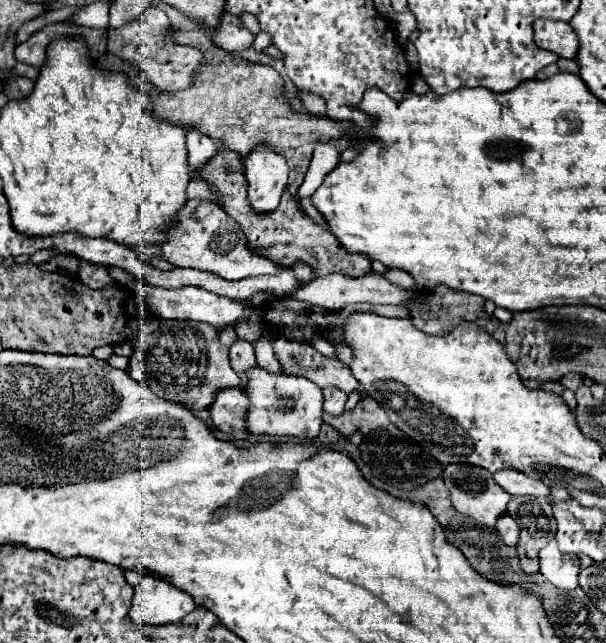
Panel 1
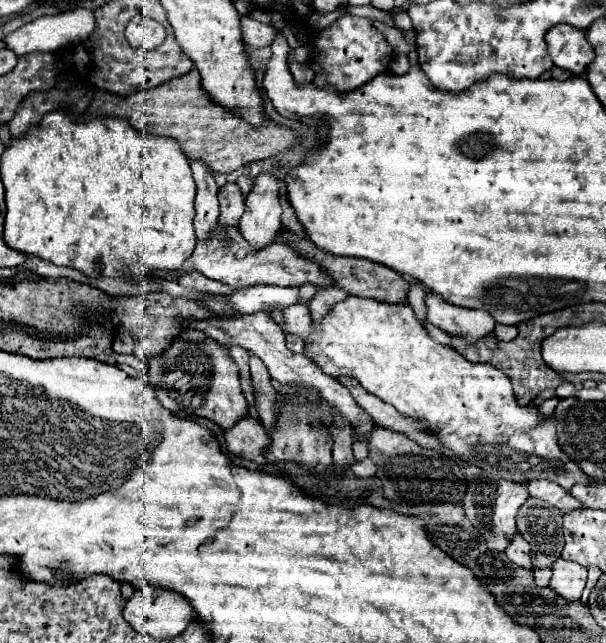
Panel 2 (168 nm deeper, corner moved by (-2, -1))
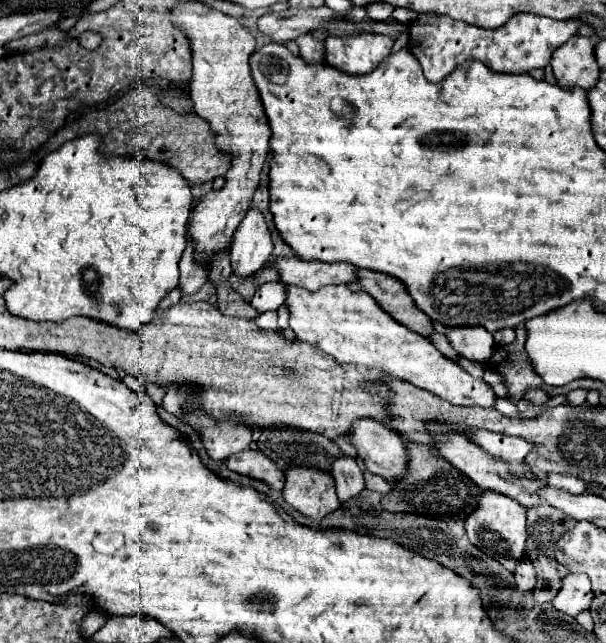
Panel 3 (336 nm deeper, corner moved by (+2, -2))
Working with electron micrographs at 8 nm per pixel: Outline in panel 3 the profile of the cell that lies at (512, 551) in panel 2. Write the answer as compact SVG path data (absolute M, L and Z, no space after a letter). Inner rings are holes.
M522 559L522 561L520 561L514 579L516 579L516 587L518 587L520 591L532 591L532 589L534 589L534 585L536 585L536 575L534 575L534 567L532 567L532 563L530 563L528 559Z

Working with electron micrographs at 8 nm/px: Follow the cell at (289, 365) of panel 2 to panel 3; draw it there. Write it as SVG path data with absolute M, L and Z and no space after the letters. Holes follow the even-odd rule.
M374 419L356 421L350 443L358 449L358 457L364 459L368 471L384 477L392 485L408 471L404 441Z

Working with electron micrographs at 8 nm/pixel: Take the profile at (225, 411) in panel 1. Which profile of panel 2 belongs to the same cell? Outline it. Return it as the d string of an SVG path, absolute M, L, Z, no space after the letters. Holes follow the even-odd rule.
M244 416L244 420L238 420L232 428L224 432L228 450L236 456L254 460L258 464L264 464L262 450L270 444L270 438L266 438L268 432L264 424L252 416Z

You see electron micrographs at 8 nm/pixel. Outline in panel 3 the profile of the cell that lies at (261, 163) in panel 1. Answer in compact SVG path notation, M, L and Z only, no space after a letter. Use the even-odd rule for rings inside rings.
M250 209L234 233L234 241L230 247L230 263L234 275L248 279L256 271L260 271L270 253L272 253L272 237L266 227L264 215L256 209Z

